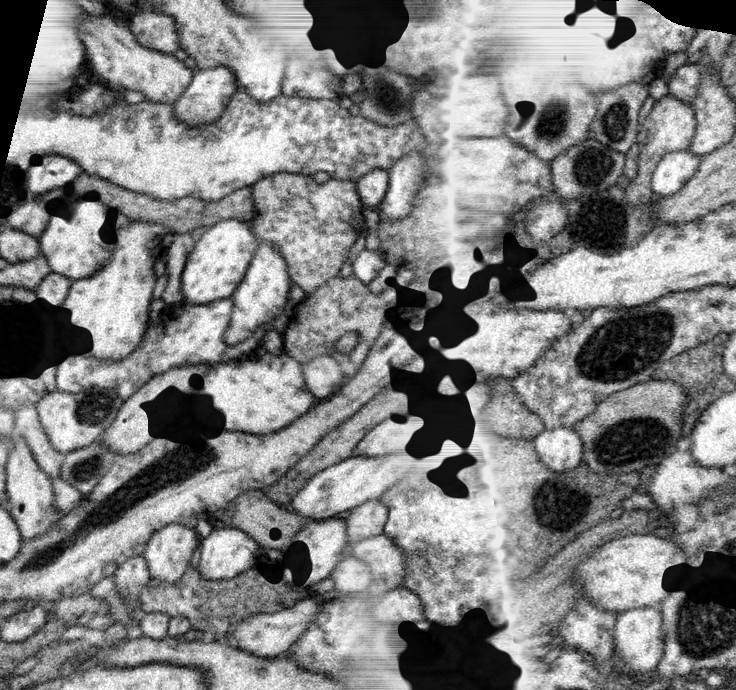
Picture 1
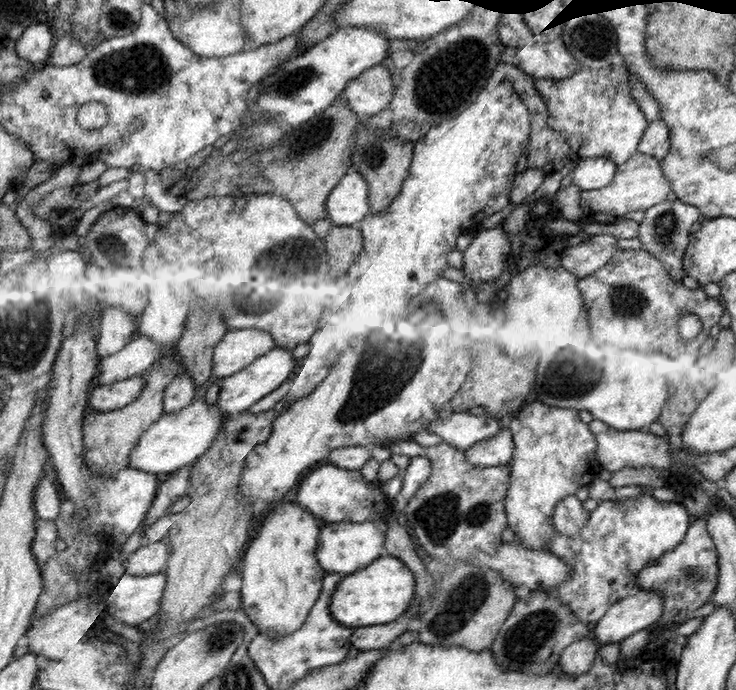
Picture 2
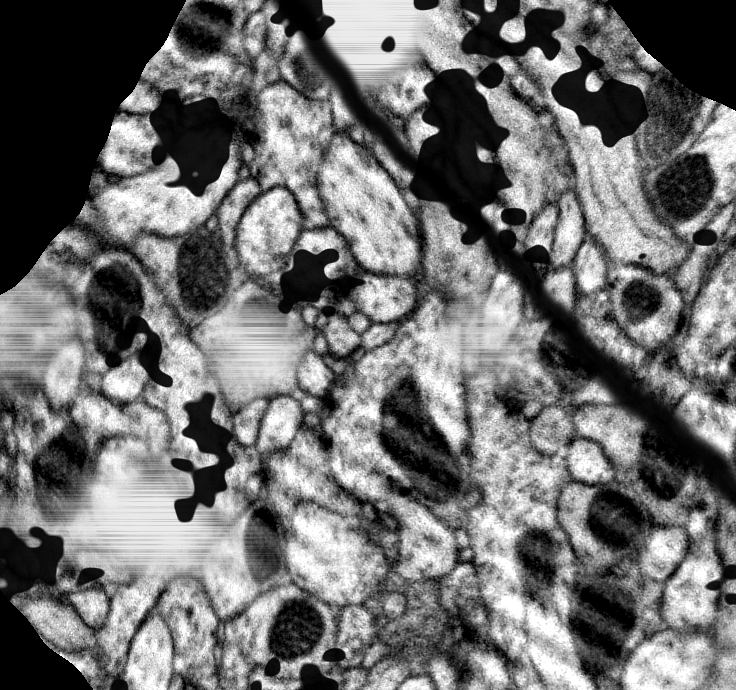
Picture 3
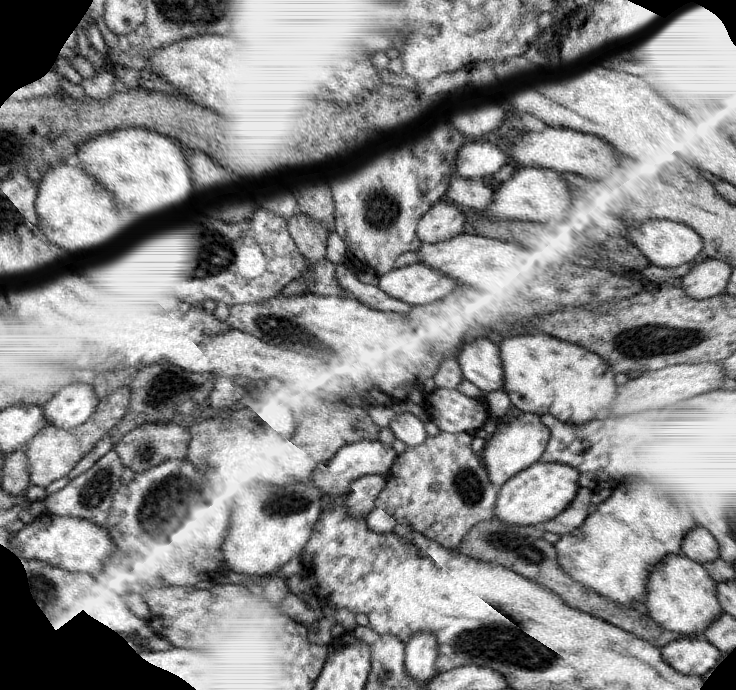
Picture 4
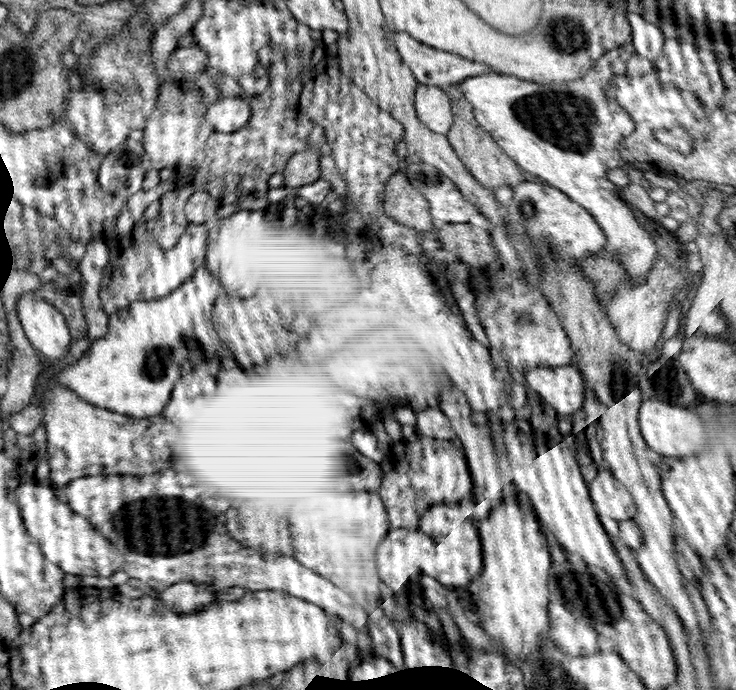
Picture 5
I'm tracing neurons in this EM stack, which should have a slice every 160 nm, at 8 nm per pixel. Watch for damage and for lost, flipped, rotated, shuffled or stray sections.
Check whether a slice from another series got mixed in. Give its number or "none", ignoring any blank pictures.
none

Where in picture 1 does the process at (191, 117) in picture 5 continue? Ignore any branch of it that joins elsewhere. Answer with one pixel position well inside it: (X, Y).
(669, 127)

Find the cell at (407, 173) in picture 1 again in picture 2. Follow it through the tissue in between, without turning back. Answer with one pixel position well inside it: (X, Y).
(462, 431)

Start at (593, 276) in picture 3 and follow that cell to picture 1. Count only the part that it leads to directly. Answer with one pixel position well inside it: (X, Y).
(400, 607)

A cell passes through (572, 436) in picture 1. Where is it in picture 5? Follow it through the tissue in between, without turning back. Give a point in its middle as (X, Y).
(450, 208)

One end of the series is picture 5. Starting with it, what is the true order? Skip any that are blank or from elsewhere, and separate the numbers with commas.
5, 2, 3, 4, 1

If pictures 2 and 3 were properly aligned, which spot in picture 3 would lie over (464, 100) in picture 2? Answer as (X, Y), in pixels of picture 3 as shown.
(573, 616)

